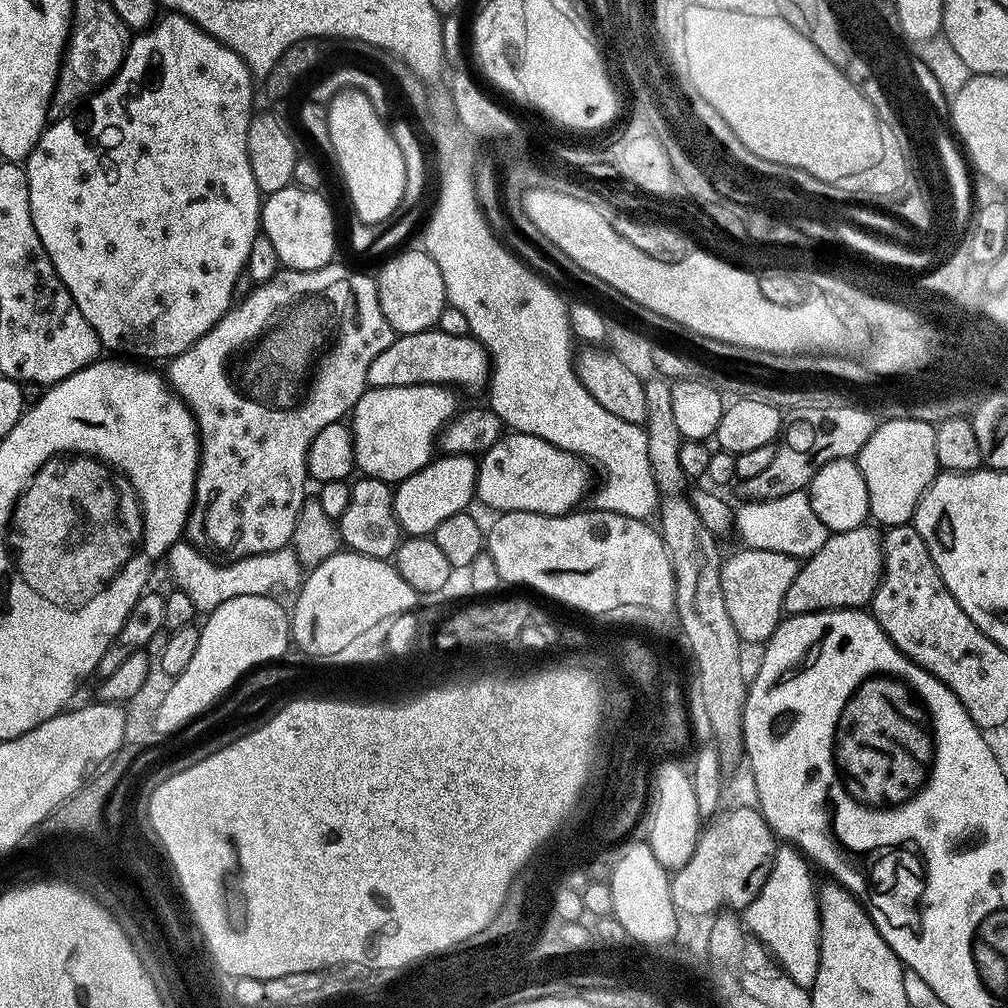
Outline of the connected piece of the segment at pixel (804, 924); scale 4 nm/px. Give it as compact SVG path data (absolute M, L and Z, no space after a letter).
M780 846L760 893L742 912L742 923L769 952L794 982L811 989L820 961L820 906L818 884L812 881L813 869L800 849Z

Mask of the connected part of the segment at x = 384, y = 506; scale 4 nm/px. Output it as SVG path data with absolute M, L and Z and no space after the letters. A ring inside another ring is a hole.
M367 474L359 478L361 480L351 481L350 503L338 521L341 545L350 552L391 561L402 539L402 529L394 514L393 485L387 480L379 480Z

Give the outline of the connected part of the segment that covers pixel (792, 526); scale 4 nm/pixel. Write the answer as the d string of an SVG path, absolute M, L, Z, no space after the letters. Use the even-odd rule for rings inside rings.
M807 491L792 492L778 499L746 500L741 504L735 509L734 528L747 547L774 550L805 560L817 553L829 538L828 528L810 506Z

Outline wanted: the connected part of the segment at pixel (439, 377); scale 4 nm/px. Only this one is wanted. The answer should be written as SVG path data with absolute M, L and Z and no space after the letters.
M429 330L427 332L419 332L418 334L406 334L405 336L397 335L396 340L390 346L386 346L386 350L382 350L382 354L378 354L378 358L374 358L374 362L370 362L370 370L368 371L368 388L397 388L398 386L414 386L415 384L435 384L437 386L449 386L453 384L456 388L480 388L483 389L490 380L490 357L483 344L479 344L475 336L467 334L459 336L458 334L446 334L439 330Z

